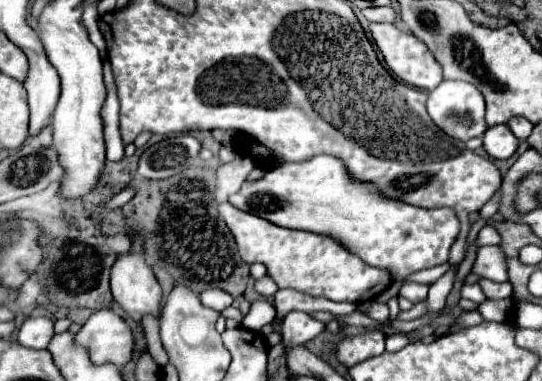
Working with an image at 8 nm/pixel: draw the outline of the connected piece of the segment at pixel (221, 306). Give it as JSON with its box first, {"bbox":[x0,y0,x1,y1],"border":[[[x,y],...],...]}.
{"bbox":[200,289,234,313],"border":[[[208,289],[208,291],[204,291],[204,293],[200,295],[200,301],[202,301],[202,305],[206,305],[206,307],[210,307],[210,309],[218,311],[218,313],[222,313],[226,307],[230,307],[230,305],[232,305],[232,301],[234,301],[234,299],[232,299],[226,291]]]}

